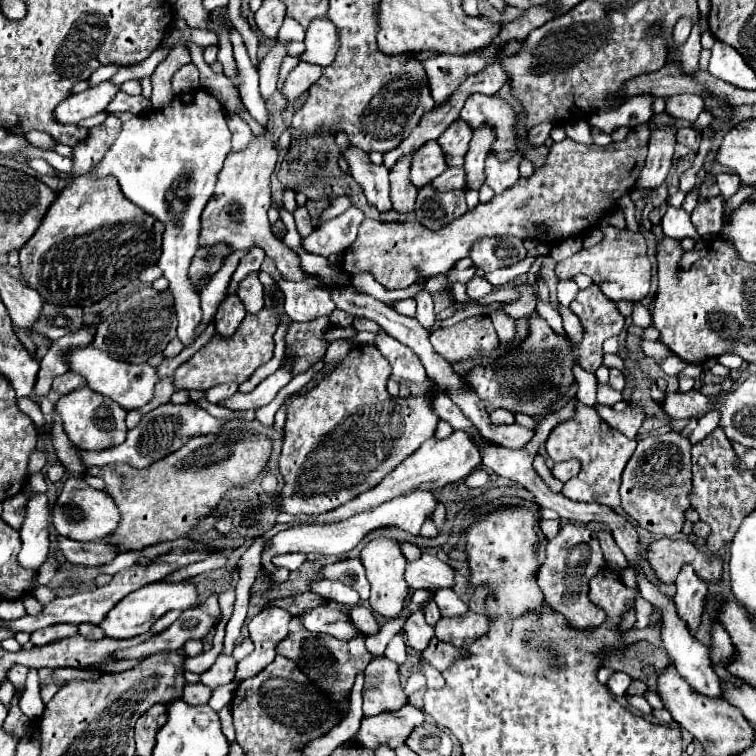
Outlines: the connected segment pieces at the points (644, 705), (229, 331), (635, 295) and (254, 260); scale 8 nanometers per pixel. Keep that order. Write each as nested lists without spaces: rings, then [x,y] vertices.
[[[626,696],[627,701],[631,706],[634,708],[640,710],[645,715],[651,715],[653,712],[653,708],[650,706],[650,704],[645,700],[644,697],[640,696]]]
[[[225,296],[223,302],[219,304],[217,314],[215,314],[217,334],[223,336],[223,338],[231,338],[237,332],[237,328],[241,324],[241,320],[245,318],[245,314],[247,312],[245,312],[245,306],[239,300],[239,296]]]
[[[607,220],[599,222],[603,226],[603,240],[593,248],[581,250],[575,256],[557,264],[555,274],[559,280],[569,280],[575,274],[587,274],[595,284],[603,290],[609,300],[643,300],[649,294],[651,286],[651,262],[647,258],[647,244],[641,232],[619,230],[615,226],[607,226]]]
[[[251,248],[251,252],[241,260],[241,264],[237,266],[237,270],[233,272],[231,282],[229,282],[229,288],[227,288],[227,294],[237,294],[239,282],[241,282],[245,276],[249,276],[251,272],[257,272],[259,266],[261,266],[261,262],[263,262],[263,258],[265,258],[263,250],[259,250],[259,248]]]

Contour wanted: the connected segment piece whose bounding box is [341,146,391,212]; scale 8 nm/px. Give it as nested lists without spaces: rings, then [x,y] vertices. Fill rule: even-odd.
[[[349,146],[341,154],[349,164],[349,174],[363,188],[367,202],[371,206],[375,206],[379,212],[389,212],[391,210],[389,170],[383,164],[375,166],[369,160],[369,154],[363,154],[363,150],[359,150],[355,146]]]

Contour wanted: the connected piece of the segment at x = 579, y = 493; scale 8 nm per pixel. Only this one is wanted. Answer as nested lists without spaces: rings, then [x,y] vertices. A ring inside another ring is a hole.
[[[577,402],[577,414],[573,420],[559,424],[549,440],[547,440],[547,452],[553,462],[563,462],[563,460],[579,460],[581,470],[577,478],[571,478],[563,485],[561,493],[573,502],[599,502],[609,508],[619,508],[621,498],[619,498],[619,484],[621,484],[621,472],[635,452],[637,440],[631,440],[623,436],[619,430],[611,428],[595,408],[589,408],[581,402]]]

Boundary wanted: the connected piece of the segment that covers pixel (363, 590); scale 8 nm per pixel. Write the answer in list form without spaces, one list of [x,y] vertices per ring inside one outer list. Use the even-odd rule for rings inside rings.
[[[341,560],[335,564],[329,564],[325,570],[321,570],[321,576],[327,580],[339,580],[355,588],[365,602],[369,598],[369,582],[365,578],[365,568],[359,560]]]

